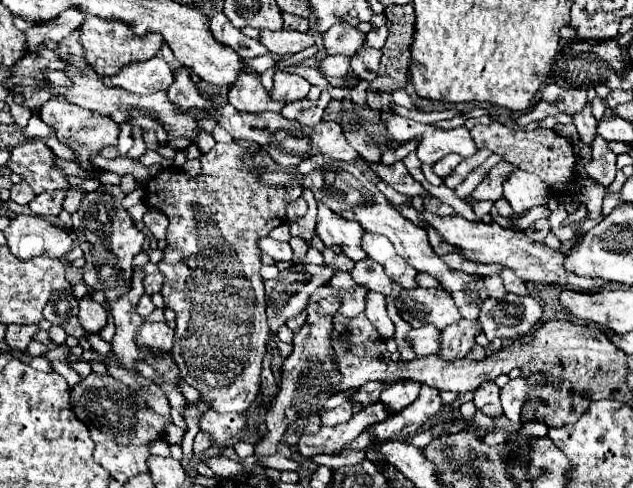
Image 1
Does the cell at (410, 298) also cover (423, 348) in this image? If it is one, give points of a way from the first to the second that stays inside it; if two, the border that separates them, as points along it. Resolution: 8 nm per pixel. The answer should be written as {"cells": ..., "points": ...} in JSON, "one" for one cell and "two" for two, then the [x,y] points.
{"cells":"two","points":[[413,328],[418,329],[419,327],[422,327],[424,324],[431,324],[432,326],[438,327],[442,330]]}

